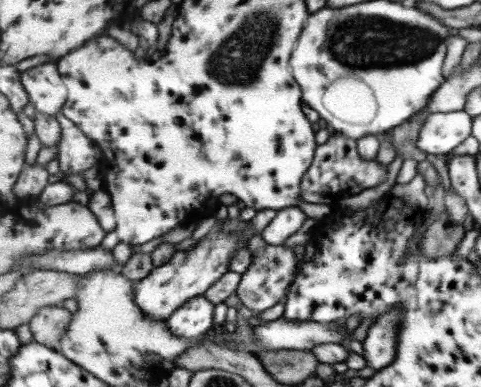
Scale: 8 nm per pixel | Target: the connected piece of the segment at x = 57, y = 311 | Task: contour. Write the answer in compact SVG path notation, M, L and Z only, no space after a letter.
M63 305L45 307L31 319L29 327L33 329L37 342L51 348L55 341L68 333L73 315L74 313Z

